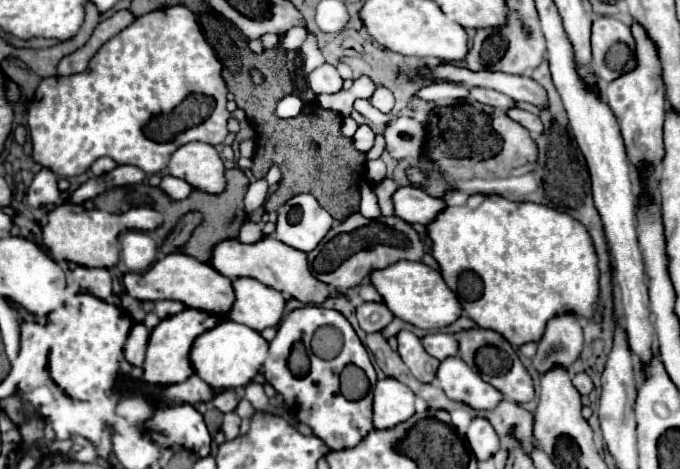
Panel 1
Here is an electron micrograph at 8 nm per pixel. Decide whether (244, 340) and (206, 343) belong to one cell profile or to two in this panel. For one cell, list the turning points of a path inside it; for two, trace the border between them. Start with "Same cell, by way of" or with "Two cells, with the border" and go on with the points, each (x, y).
Same cell, by way of (227, 337)

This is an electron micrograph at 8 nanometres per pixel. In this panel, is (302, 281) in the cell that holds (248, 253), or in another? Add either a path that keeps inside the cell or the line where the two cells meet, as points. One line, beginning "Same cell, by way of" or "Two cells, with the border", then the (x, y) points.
Same cell, by way of (275, 264)

